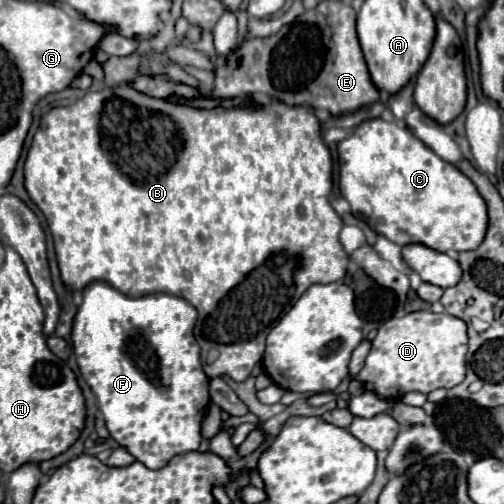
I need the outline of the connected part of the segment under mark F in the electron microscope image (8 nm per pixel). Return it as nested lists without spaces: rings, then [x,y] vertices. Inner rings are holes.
[[[93,282],[83,290],[83,306],[75,316],[73,352],[85,382],[97,396],[107,430],[119,446],[151,470],[163,468],[173,456],[197,450],[201,444],[201,420],[209,406],[209,378],[203,372],[199,344],[193,336],[195,322],[197,310],[179,296],[147,294],[131,298],[105,282]]]

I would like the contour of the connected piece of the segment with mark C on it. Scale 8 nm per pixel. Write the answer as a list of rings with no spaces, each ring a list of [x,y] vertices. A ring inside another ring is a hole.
[[[373,118],[361,122],[345,140],[337,144],[339,152],[339,190],[349,202],[355,218],[369,224],[369,228],[387,240],[405,246],[411,242],[427,244],[439,252],[475,250],[487,230],[487,206],[475,184],[461,174],[453,164],[439,158],[401,122],[387,122]]]

